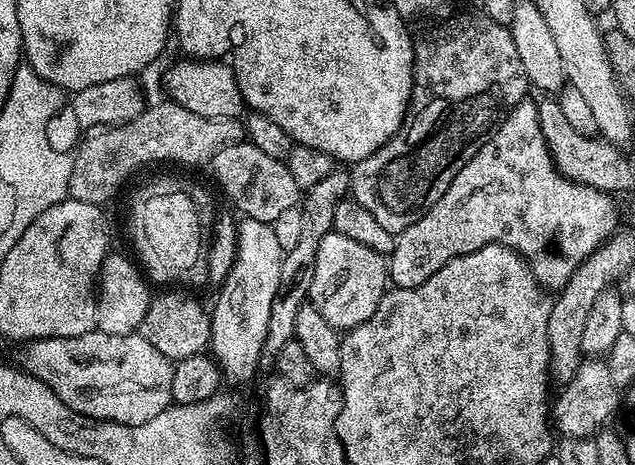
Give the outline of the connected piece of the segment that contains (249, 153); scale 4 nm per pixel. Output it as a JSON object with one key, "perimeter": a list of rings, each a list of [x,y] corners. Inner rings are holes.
{"perimeter":[[[247,140],[228,144],[216,152],[210,161],[211,168],[217,182],[245,219],[271,224],[283,211],[297,207],[302,196],[302,189],[291,177],[287,163],[263,153]]]}

